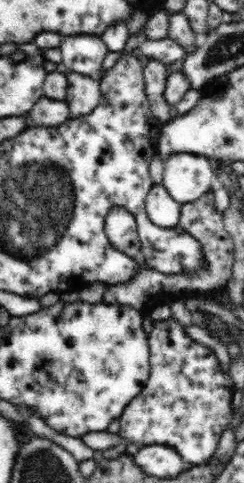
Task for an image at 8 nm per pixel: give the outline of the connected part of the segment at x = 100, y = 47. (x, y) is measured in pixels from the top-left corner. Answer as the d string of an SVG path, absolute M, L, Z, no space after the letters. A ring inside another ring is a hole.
M92 34L63 36L59 48L62 69L90 77L100 73L102 61L109 52L101 36Z

